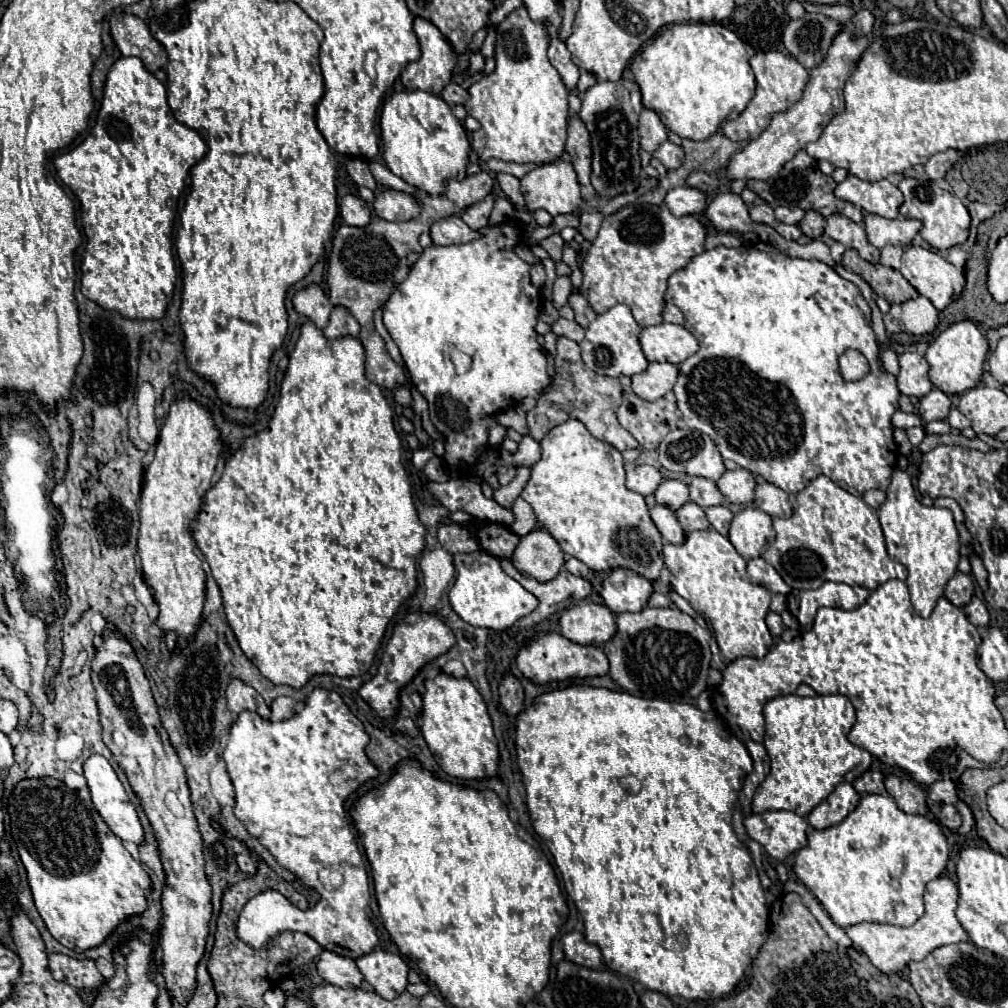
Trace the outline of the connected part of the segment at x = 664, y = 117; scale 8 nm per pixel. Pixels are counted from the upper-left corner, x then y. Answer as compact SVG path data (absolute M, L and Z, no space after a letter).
M713 22L673 24L659 32L629 66L641 88L643 106L657 112L667 130L689 140L707 140L721 124L739 116L755 92L745 44Z

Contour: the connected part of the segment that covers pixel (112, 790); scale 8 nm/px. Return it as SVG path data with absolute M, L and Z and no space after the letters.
M93 754L85 760L83 764L83 776L87 778L87 784L89 784L89 790L91 790L91 798L95 802L95 808L97 812L103 816L103 820L107 822L107 826L111 828L111 832L115 836L119 836L121 840L125 842L133 842L133 844L145 844L145 832L143 832L143 826L141 826L141 820L139 820L139 814L135 810L135 806L131 804L121 780L117 778L115 770L111 768L111 764L99 756L99 754Z

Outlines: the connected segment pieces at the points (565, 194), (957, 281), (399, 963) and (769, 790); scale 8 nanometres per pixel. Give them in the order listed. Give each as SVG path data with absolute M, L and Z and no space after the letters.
M557 160L531 170L521 180L521 194L527 210L547 210L551 216L575 212L581 206L579 182L569 162Z
M919 246L905 248L901 274L921 296L929 298L937 310L943 310L959 298L965 286L965 276L953 264Z
M373 950L355 960L365 980L375 988L385 1000L395 1000L407 988L409 966L397 954L387 954L383 950Z
M777 696L767 702L763 714L763 744L771 758L771 772L753 796L753 812L757 814L765 810L791 810L807 816L837 784L857 780L857 776L865 774L873 764L873 756L867 750L847 740L855 724L855 708L847 696Z

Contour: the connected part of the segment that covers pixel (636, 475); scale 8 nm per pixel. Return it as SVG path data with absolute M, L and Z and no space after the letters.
M637 466L633 472L627 474L627 488L643 496L653 494L661 482L663 476L655 466Z

